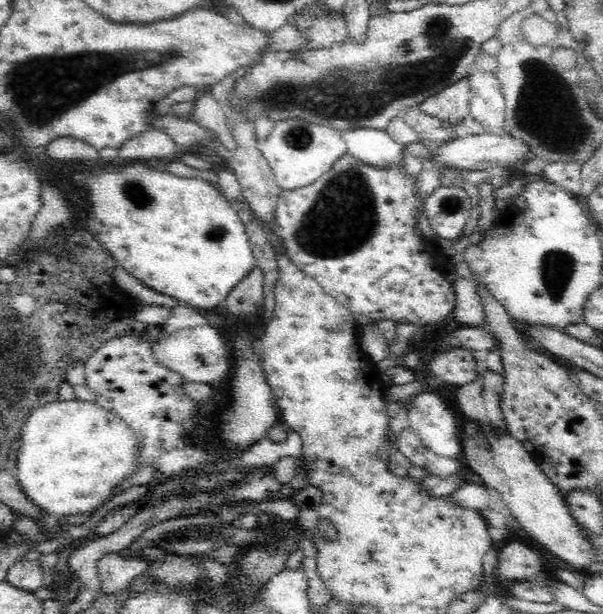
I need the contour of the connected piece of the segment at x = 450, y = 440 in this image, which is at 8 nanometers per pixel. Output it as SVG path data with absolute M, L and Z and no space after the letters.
M422 392L410 397L408 401L408 428L411 429L421 442L436 455L447 458L462 459L461 423L455 409L437 392Z

